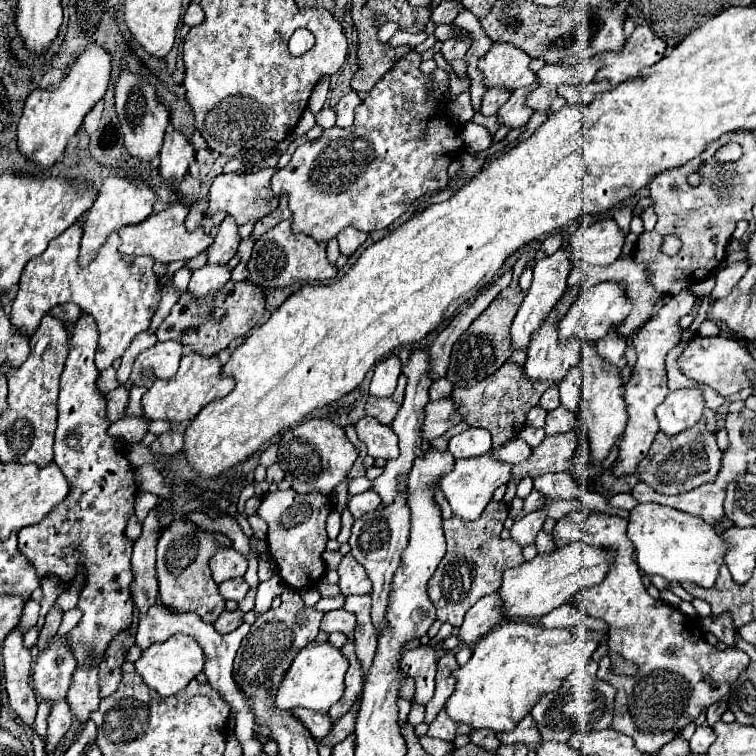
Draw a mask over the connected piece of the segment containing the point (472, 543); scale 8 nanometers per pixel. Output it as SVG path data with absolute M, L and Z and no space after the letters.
M489 502L487 510L475 522L463 522L461 518L451 516L443 520L443 530L447 538L447 554L437 566L437 572L429 580L429 598L437 608L437 620L461 626L465 612L483 596L499 590L503 570L523 564L521 548L513 540L501 540L503 522L509 516L505 502Z

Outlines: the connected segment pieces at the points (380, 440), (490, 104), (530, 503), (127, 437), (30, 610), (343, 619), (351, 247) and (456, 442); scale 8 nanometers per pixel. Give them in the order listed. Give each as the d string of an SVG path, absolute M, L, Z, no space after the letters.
M365 416L355 424L359 440L369 448L369 456L391 460L399 456L397 436L389 426L379 424L375 418Z
M487 90L487 94L483 96L481 114L483 116L497 114L497 110L509 100L509 96L511 96L511 90Z
M533 489L531 493L524 499L522 513L516 517L516 520L528 514L529 512L543 509L543 507L546 505L546 502L547 498L545 498L545 496L543 496L543 494L541 494L539 491Z
M145 414L143 416L123 416L115 424L111 424L109 434L119 434L119 438L123 438L127 444L141 442L147 434L149 422L151 420Z
M30 599L24 607L17 629L22 634L25 634L30 628L35 628L39 618L39 612L39 603Z
M331 610L324 614L320 630L323 630L327 634L331 632L343 632L343 634L349 634L355 630L355 614L353 612L347 612L347 610Z
M345 226L339 234L337 234L337 240L339 240L339 248L341 248L341 254L345 256L351 256L363 242L365 242L367 234L361 232L361 230L355 230L355 226Z
M469 428L459 436L451 438L449 450L455 460L487 454L491 450L491 434L489 430L483 430L483 428Z

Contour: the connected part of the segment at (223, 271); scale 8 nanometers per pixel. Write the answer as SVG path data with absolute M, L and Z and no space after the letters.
M205 264L203 268L197 268L191 276L191 282L189 282L189 292L197 298L209 294L211 290L219 290L223 288L231 278L231 270L227 264L223 266L211 266L211 264Z

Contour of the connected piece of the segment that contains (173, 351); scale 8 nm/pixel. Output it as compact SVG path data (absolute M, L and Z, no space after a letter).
M179 340L157 342L153 348L141 352L131 370L131 382L135 386L151 386L157 378L171 378L177 372L183 356L183 344Z

